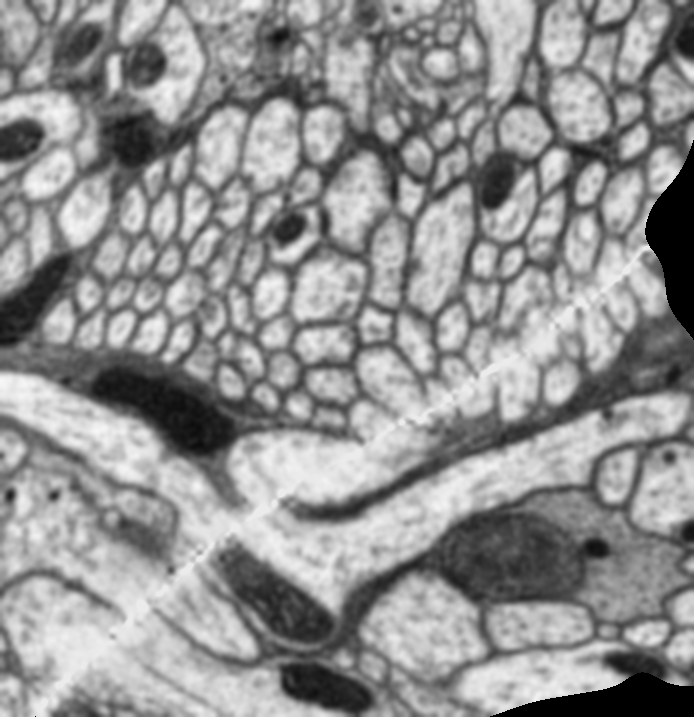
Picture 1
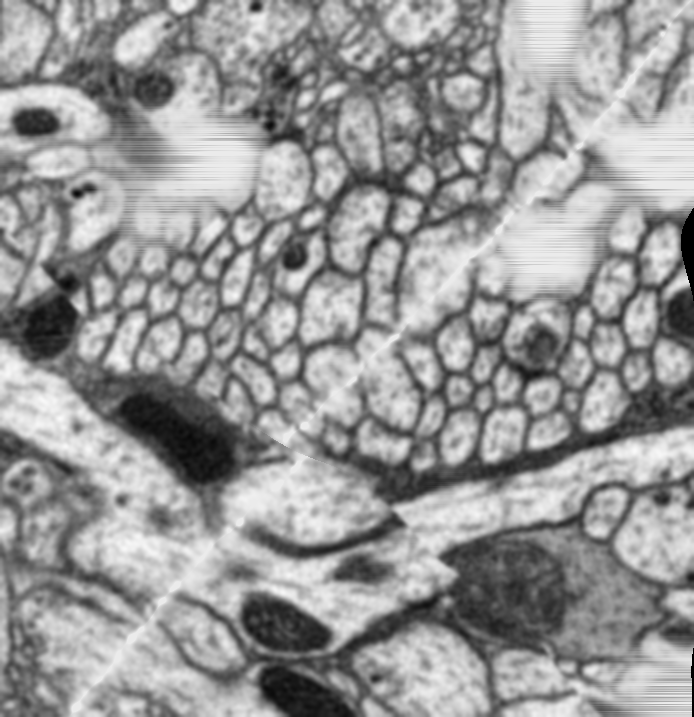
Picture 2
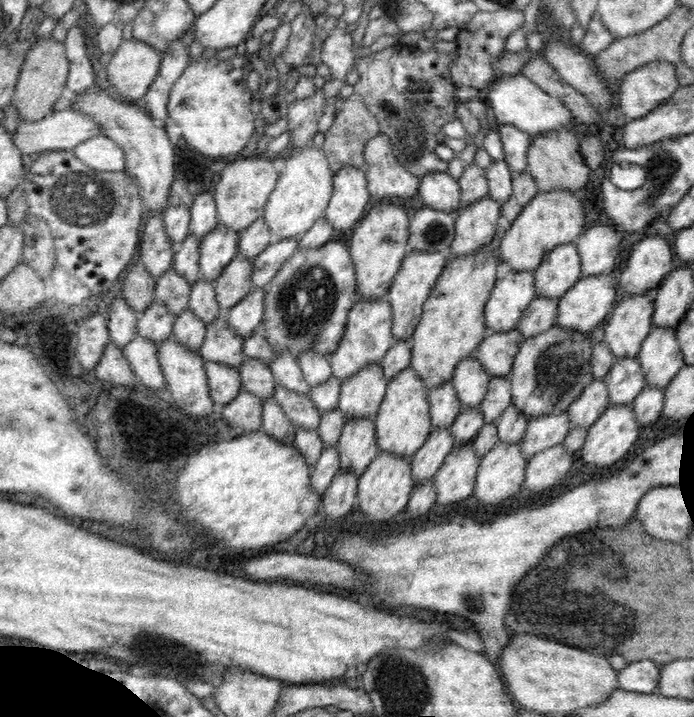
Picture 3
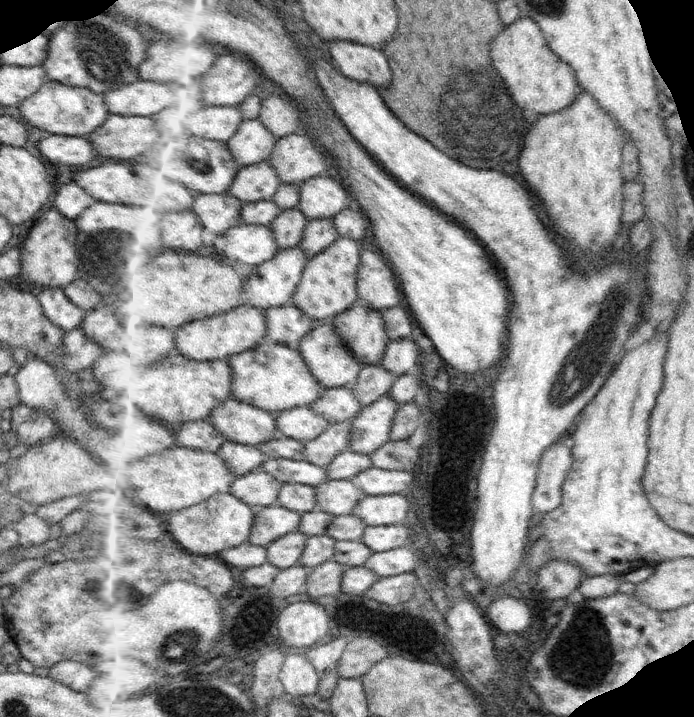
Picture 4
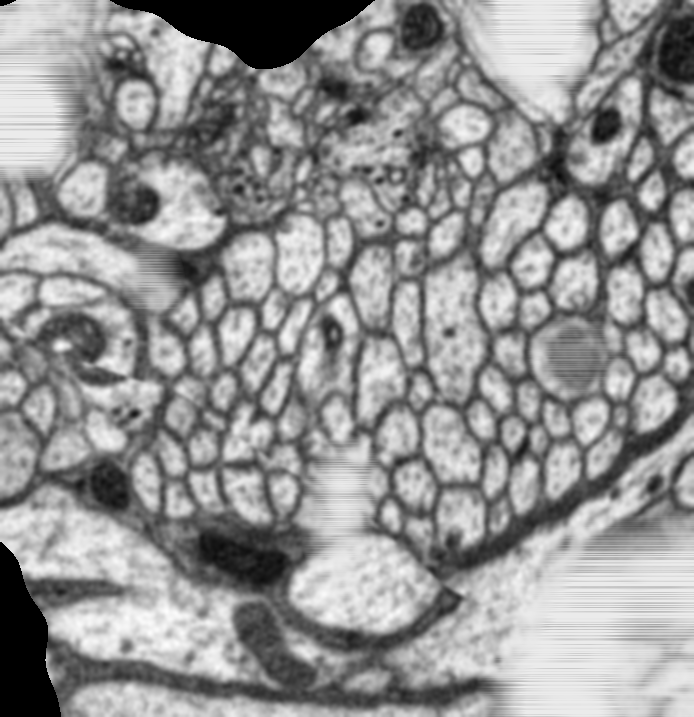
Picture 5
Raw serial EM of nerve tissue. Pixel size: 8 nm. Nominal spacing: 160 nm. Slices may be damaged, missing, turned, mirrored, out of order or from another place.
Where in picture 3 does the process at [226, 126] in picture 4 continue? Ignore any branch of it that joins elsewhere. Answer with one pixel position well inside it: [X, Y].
[590, 405]

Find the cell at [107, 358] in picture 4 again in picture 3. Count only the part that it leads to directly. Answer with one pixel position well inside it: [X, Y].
[439, 191]

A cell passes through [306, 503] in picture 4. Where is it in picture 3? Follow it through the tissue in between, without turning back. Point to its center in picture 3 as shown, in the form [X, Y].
[235, 282]

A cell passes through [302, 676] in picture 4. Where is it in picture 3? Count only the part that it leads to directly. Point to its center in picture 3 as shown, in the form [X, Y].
[99, 153]

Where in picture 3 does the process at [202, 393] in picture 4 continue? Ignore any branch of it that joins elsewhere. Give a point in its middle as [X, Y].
[378, 243]

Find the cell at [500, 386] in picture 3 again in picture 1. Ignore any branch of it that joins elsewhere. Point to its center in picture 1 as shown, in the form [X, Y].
[478, 336]

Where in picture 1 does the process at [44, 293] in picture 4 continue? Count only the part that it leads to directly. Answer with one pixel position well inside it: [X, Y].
[466, 123]

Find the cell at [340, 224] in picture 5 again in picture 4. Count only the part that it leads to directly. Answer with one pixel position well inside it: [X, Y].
[35, 383]

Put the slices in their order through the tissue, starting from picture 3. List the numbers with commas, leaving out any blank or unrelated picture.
3, 5, 2, 1, 4

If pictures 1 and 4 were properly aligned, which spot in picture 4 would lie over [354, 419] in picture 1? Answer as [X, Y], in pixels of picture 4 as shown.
[397, 291]

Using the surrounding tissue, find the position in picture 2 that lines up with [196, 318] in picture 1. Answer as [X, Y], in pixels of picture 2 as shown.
[212, 316]

